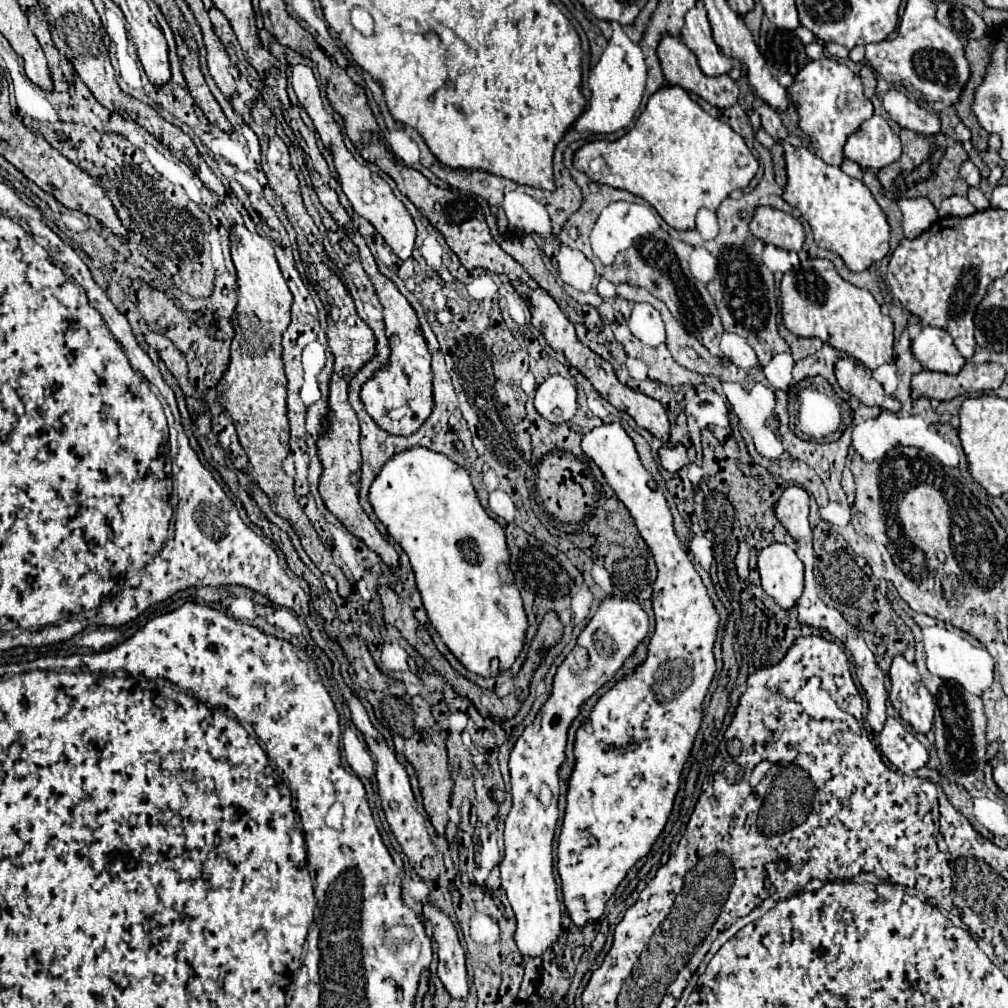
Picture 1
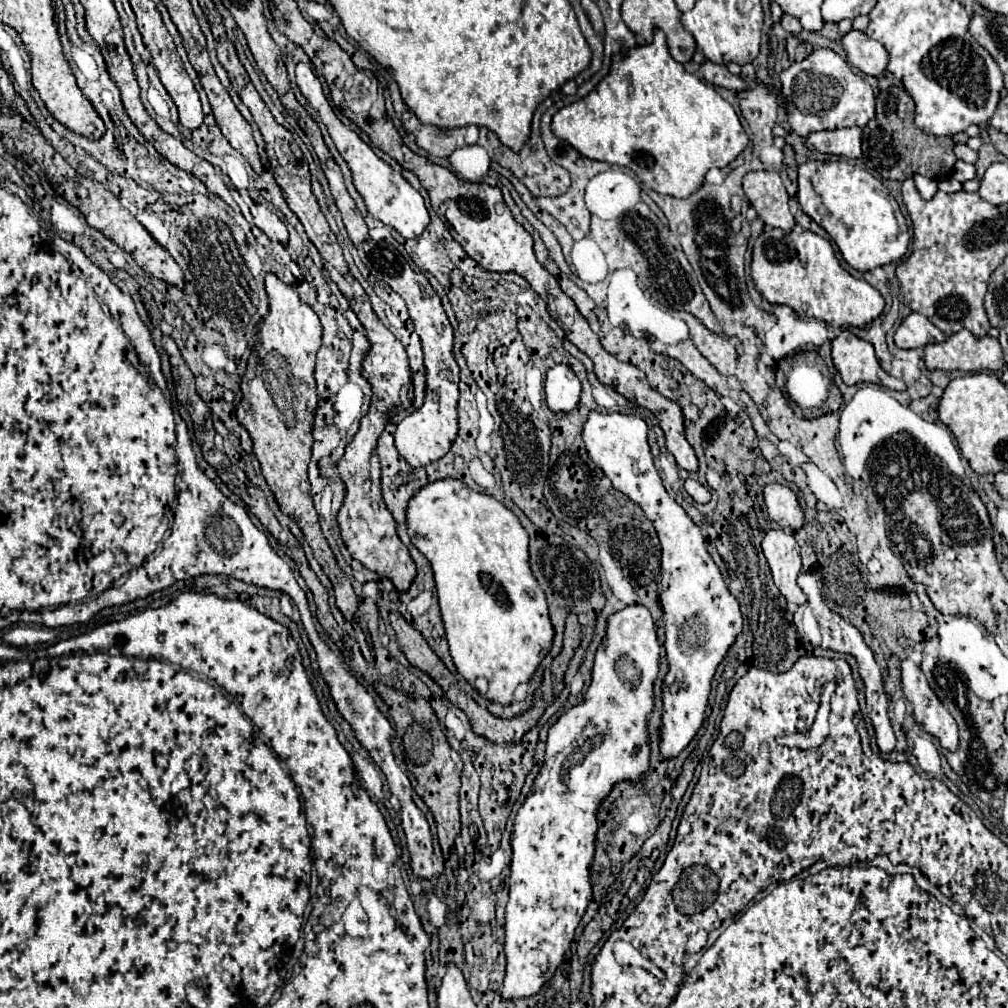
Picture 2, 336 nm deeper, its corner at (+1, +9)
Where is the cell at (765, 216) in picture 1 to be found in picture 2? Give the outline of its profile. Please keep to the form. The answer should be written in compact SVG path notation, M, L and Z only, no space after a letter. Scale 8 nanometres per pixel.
M751 171L743 179L743 191L757 215L769 227L777 227L789 233L795 227L795 219L789 211L789 195L783 187L779 173Z

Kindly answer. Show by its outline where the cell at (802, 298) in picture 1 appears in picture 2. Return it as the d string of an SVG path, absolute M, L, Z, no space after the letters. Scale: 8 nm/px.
M765 229L753 245L751 277L757 291L771 305L787 305L797 315L815 317L831 327L865 329L873 319L883 315L883 295L867 281L851 277L835 257L831 243L811 231L799 235Z

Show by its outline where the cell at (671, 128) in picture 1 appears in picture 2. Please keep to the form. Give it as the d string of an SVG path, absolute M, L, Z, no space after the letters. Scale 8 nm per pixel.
M659 29L651 45L613 57L611 73L585 99L557 111L551 129L583 157L627 167L645 187L677 199L697 193L709 169L727 167L749 143L735 109L671 57Z

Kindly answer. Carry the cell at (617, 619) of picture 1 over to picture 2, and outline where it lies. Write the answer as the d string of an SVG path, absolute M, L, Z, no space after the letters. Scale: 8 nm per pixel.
M627 605L607 619L605 637L595 653L591 685L585 689L579 705L569 707L547 731L545 761L535 777L533 793L527 795L513 821L511 835L511 891L505 907L505 957L507 975L501 997L519 999L541 991L545 981L561 965L573 933L591 899L589 863L597 833L597 807L611 787L621 781L641 781L649 769L647 715L653 711L653 681L659 673L659 641L651 613L645 605Z

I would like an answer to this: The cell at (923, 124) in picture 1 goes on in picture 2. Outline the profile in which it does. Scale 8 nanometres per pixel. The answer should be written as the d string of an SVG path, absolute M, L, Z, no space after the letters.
M849 31L841 39L841 43L847 53L847 61L853 67L857 67L861 73L873 75L877 79L885 77L887 65L889 65L889 53L879 41L867 37L861 31Z

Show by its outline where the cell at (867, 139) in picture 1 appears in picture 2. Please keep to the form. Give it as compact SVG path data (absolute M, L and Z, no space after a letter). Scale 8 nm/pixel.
M847 127L847 129L833 129L833 131L817 131L817 133L811 133L807 139L821 153L859 159L861 133L863 133L861 127Z

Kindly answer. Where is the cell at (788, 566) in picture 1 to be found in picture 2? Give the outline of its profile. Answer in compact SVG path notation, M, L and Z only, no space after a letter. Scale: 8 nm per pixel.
M773 529L767 531L767 535L761 541L763 555L771 567L773 581L781 595L789 603L805 603L805 593L801 587L795 583L799 571L801 571L801 555L799 555L799 545L793 537L793 533L785 529Z

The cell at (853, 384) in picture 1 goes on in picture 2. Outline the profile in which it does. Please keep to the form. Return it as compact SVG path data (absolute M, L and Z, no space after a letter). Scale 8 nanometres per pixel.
M847 329L841 331L833 339L831 357L833 357L835 369L841 373L843 381L847 385L875 383L875 385L883 385L887 389L905 391L905 383L901 379L895 379L881 369L879 361L875 359L873 345L855 337Z

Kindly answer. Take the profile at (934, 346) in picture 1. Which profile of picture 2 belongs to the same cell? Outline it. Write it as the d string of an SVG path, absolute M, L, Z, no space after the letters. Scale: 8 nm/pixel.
M909 313L895 331L895 345L901 349L917 349L925 347L927 343L941 343L941 341L945 341L943 331L939 331L921 313Z

